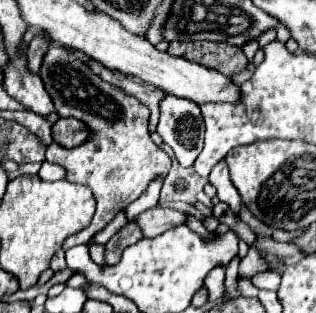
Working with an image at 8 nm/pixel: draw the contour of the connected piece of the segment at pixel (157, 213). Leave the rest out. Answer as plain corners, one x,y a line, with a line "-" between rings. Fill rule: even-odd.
155,205
137,217
137,223
143,231
144,237
153,238
177,225
187,223
187,215
175,209
163,209
161,205

